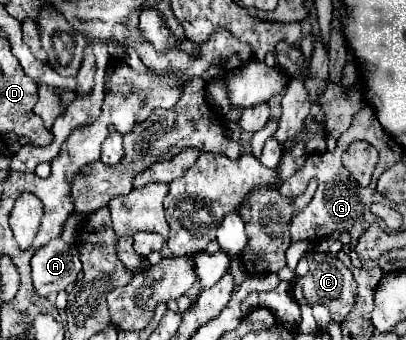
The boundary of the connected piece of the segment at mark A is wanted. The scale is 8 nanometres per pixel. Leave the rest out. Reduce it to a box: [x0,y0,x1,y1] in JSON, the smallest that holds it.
[32,239,82,297]

